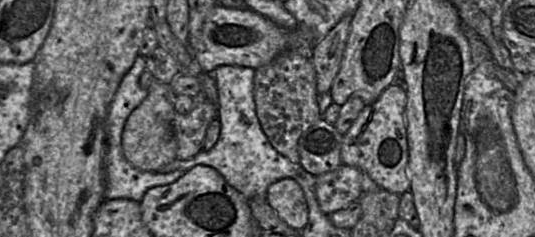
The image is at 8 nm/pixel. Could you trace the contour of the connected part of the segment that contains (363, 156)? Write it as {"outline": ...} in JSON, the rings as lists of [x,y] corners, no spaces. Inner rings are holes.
{"outline":[[[392,83],[378,99],[361,111],[349,130],[343,135],[341,147],[343,164],[366,172],[379,187],[398,195],[410,190],[409,147],[404,123],[406,104],[405,89]]]}

